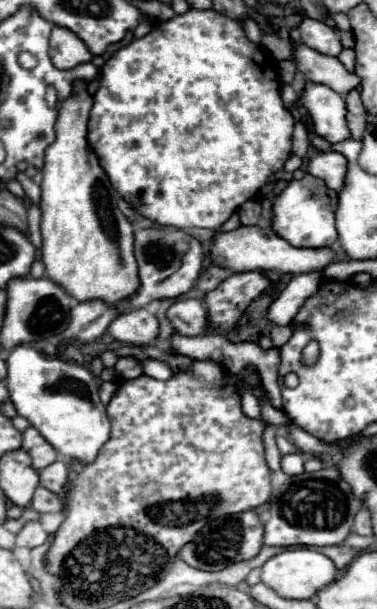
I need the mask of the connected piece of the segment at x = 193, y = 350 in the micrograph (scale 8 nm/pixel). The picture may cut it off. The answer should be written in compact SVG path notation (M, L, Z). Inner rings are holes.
M173 334L171 336L171 348L179 354L185 354L193 360L213 360L217 362L223 370L227 370L229 374L239 374L243 372L247 366L253 366L261 380L263 380L263 386L265 390L269 392L269 398L273 402L273 406L281 406L281 392L279 392L279 350L277 348L269 348L269 350L263 350L257 342L231 342L227 340L227 336L223 334L209 334L209 336L201 336L201 338L189 338L189 336L183 336L183 334Z

